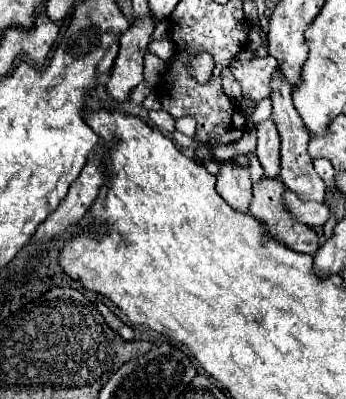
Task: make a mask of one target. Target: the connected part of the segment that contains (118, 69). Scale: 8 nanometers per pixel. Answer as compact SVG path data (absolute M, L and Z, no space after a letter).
M136 17L136 23L122 35L120 39L120 53L112 67L110 81L106 85L108 95L124 103L130 99L132 89L142 83L142 59L146 47L150 43L150 35L154 31L154 17Z

